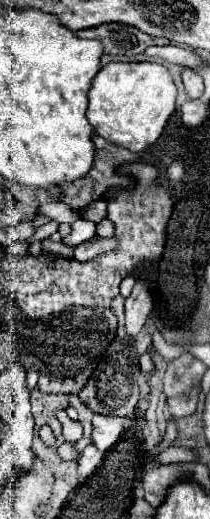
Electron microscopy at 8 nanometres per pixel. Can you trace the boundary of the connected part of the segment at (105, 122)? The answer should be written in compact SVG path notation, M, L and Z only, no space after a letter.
M110 62L92 80L86 118L94 132L112 144L142 152L152 146L176 110L176 86L166 66L156 62Z

